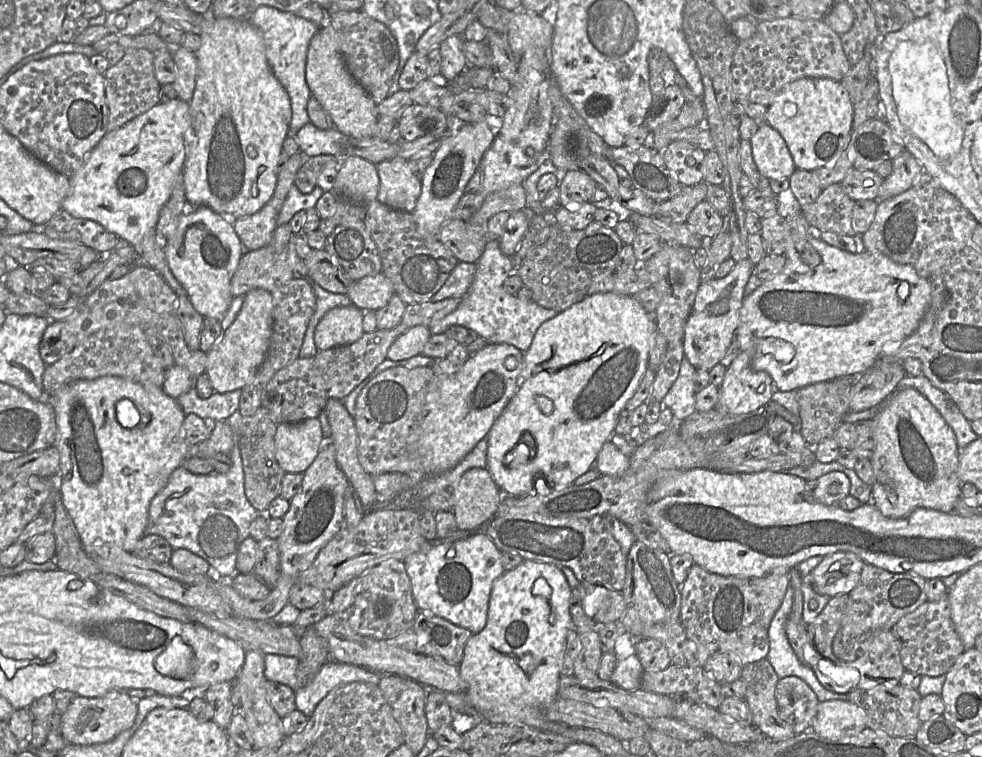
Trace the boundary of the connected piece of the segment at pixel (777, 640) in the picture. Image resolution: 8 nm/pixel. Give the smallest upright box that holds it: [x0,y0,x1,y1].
[767,584,849,702]

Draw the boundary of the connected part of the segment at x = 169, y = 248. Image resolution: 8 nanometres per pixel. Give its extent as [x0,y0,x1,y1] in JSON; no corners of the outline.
[164,201,244,321]

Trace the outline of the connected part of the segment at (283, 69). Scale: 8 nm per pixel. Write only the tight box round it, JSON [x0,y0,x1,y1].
[249,5,320,136]

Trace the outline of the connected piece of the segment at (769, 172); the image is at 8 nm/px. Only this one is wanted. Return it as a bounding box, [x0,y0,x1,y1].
[749,122,796,179]

